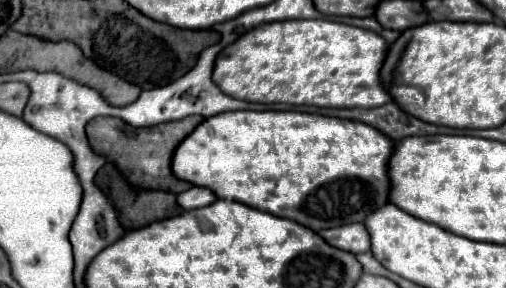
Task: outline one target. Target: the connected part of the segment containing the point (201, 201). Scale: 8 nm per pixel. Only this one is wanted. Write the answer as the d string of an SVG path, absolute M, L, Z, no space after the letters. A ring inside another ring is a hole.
M191 187L189 191L183 191L181 195L177 195L177 203L187 211L211 205L213 201L215 201L215 195L205 187Z

